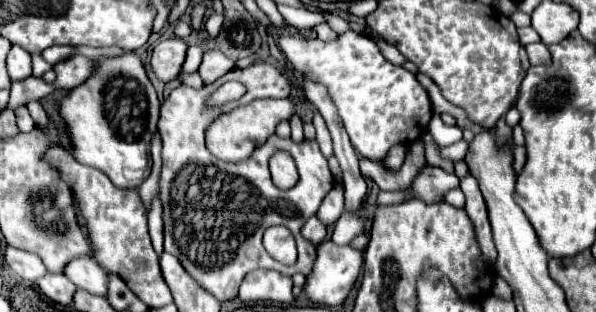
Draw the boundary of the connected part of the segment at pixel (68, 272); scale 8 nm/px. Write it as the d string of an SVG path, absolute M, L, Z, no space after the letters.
M90 256L74 258L72 262L68 262L64 268L64 276L78 288L88 290L90 294L106 296L106 284L108 284L106 270L102 270L102 266L98 266L98 262Z

